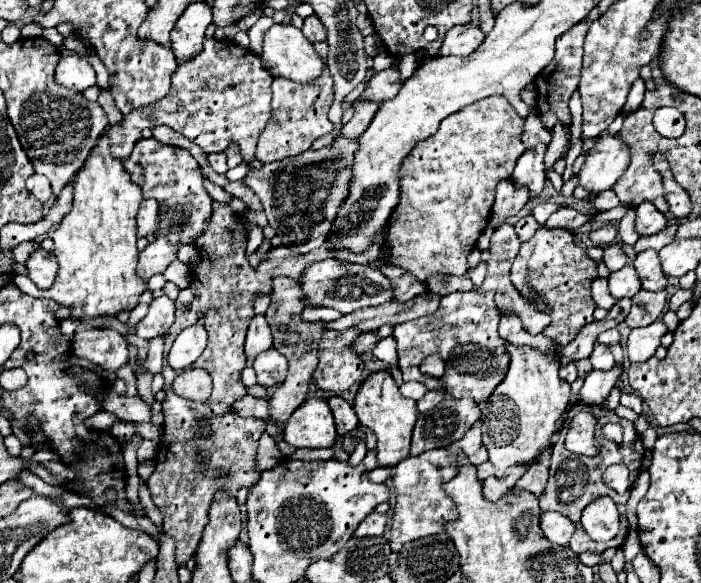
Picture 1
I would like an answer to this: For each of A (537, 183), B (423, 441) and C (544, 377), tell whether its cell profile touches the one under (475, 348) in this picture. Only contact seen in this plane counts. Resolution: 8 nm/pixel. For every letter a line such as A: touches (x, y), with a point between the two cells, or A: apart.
A: apart
B: touches (468, 397)
C: touches (505, 373)

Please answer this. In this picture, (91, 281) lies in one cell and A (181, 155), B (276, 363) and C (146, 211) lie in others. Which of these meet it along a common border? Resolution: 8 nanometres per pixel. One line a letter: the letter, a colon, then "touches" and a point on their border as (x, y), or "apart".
A: touches (131, 180)
B: apart
C: touches (135, 219)

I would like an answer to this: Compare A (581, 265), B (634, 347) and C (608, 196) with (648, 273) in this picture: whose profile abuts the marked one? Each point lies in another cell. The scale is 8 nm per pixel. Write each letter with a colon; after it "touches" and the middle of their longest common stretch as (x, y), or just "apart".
A: apart
B: apart
C: apart

